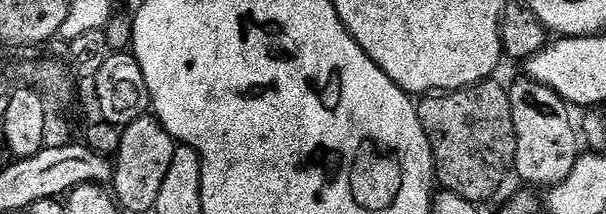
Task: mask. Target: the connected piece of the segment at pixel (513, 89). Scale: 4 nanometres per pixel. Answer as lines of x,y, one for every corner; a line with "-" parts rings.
521,76
508,90
510,108
514,116
514,132
518,140
516,149
515,177
529,182
532,186
551,188
557,186
574,168
577,158
582,153
582,146
576,143
578,126
572,123
573,111
568,103
563,102
546,84

